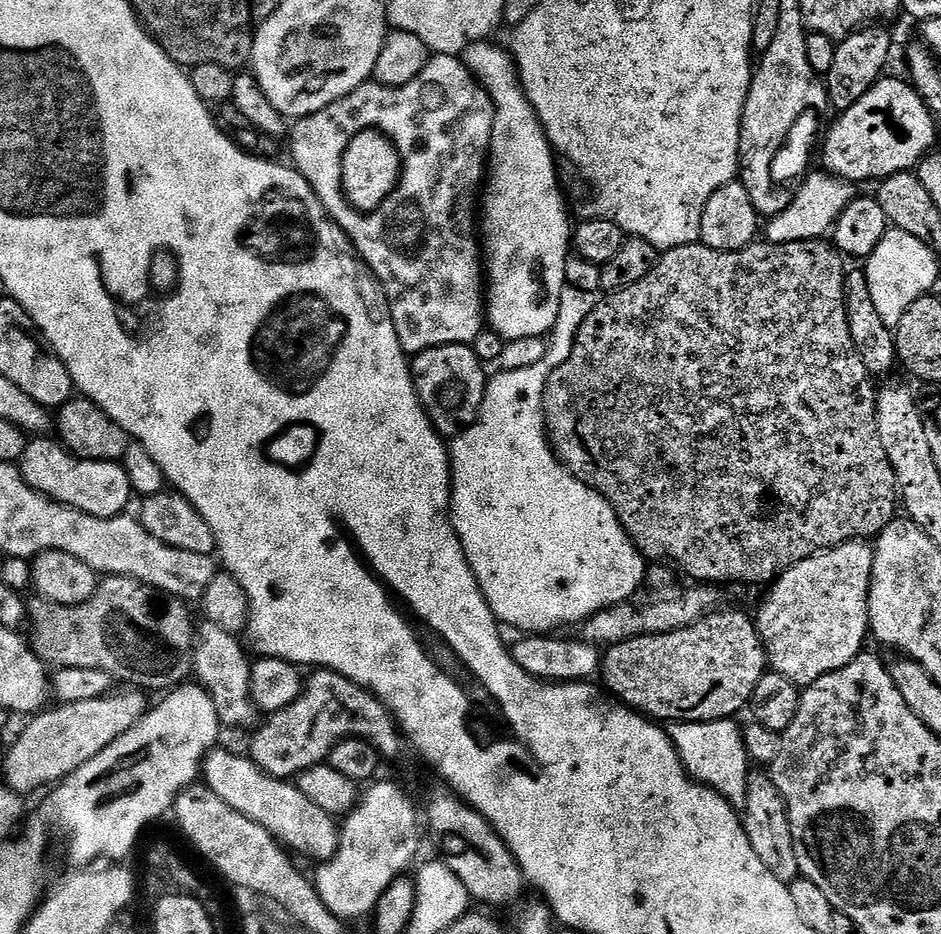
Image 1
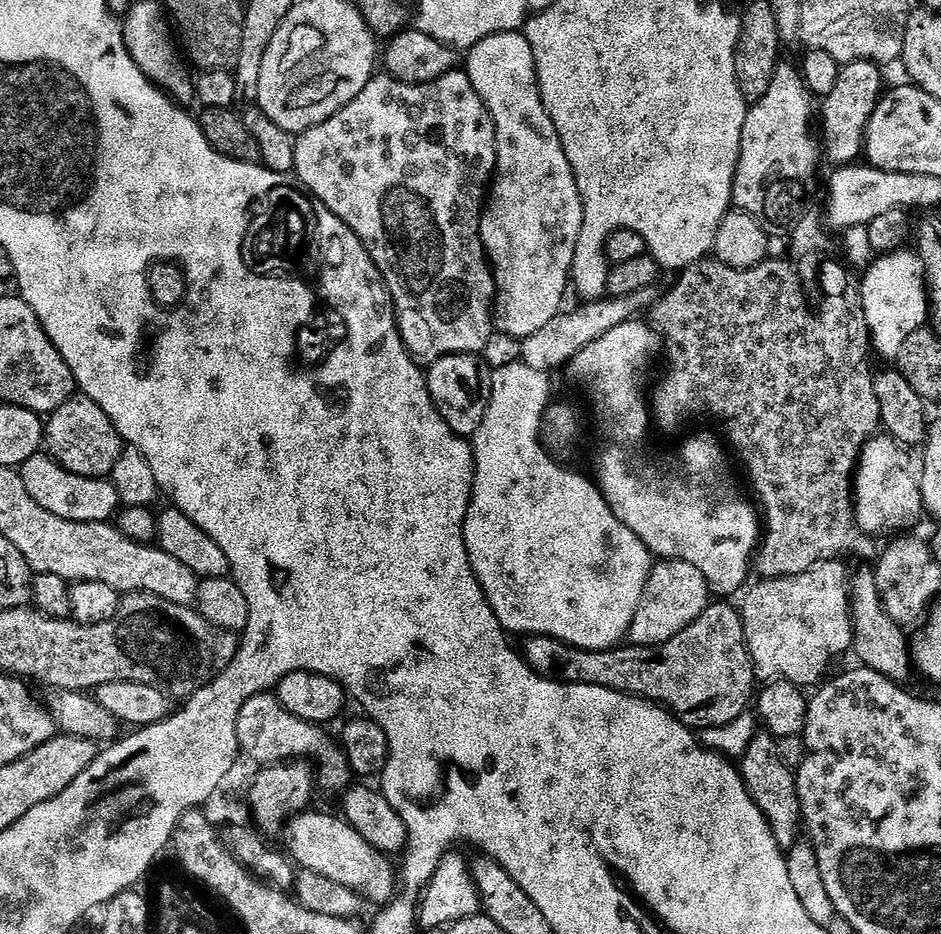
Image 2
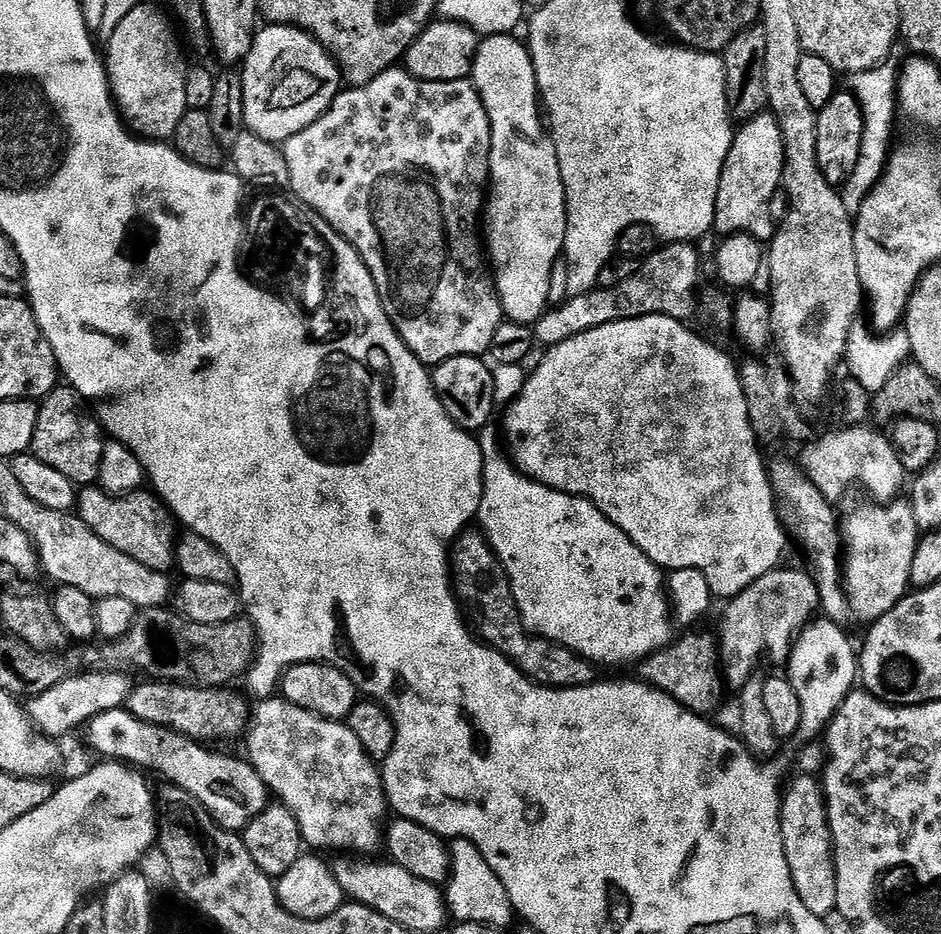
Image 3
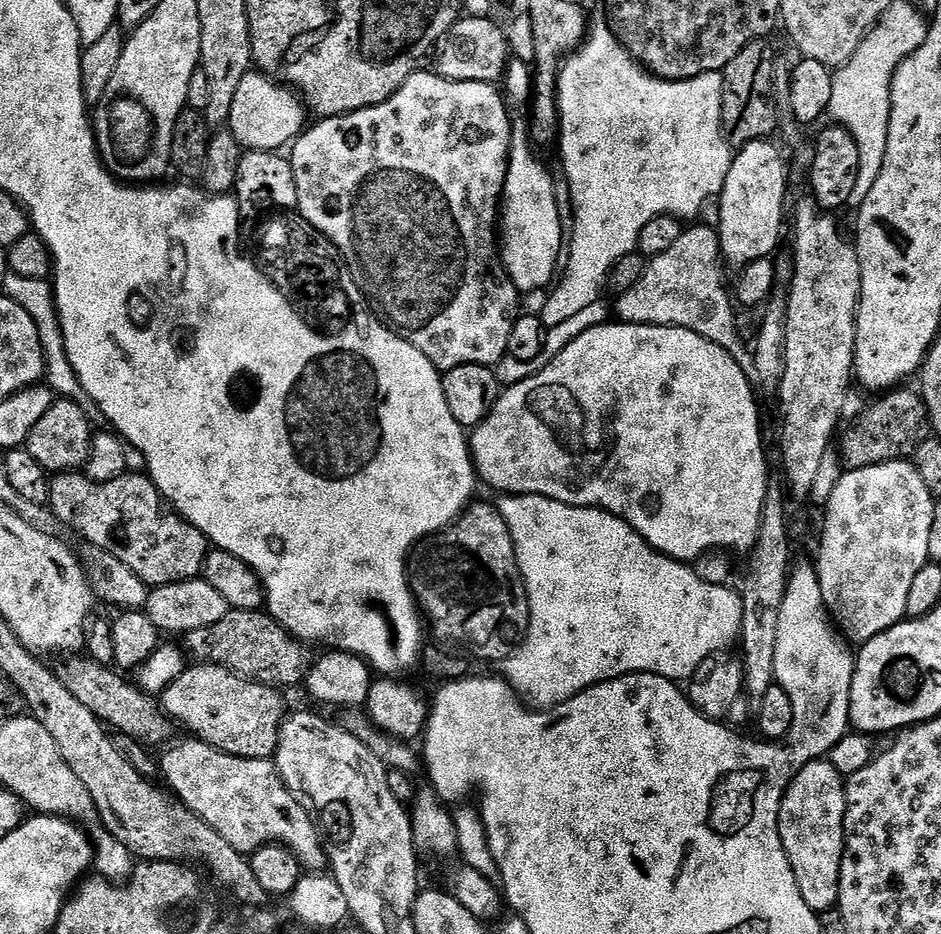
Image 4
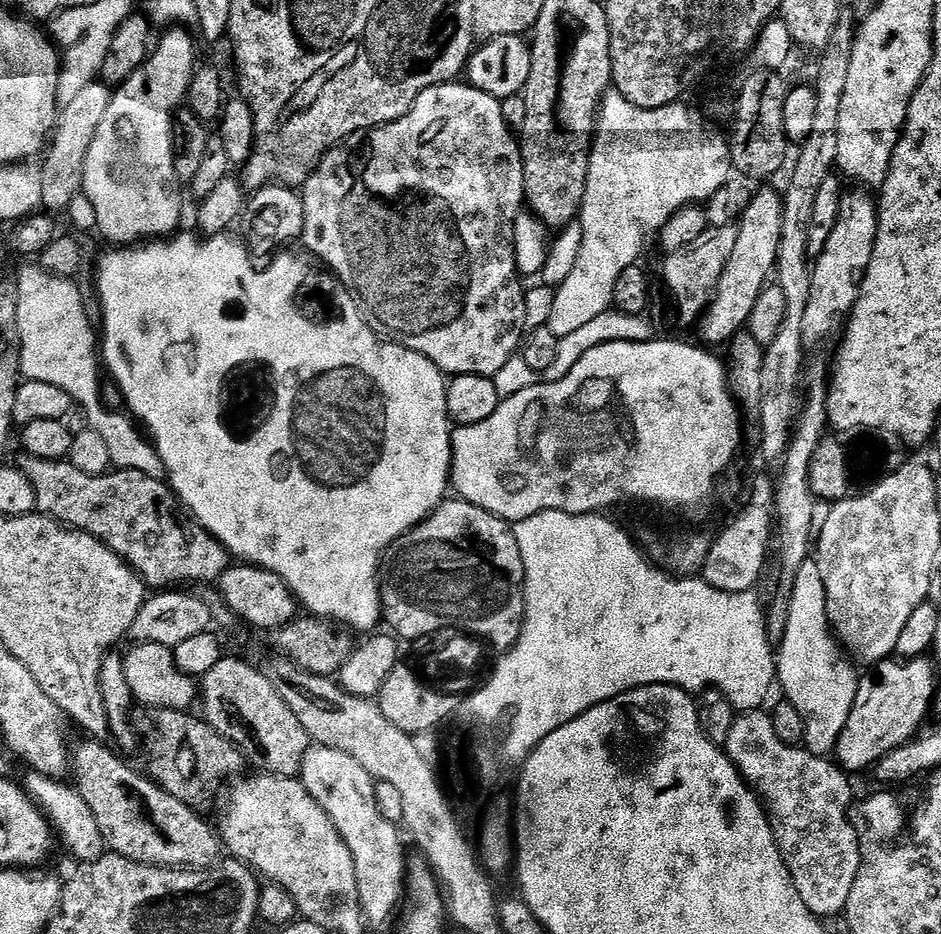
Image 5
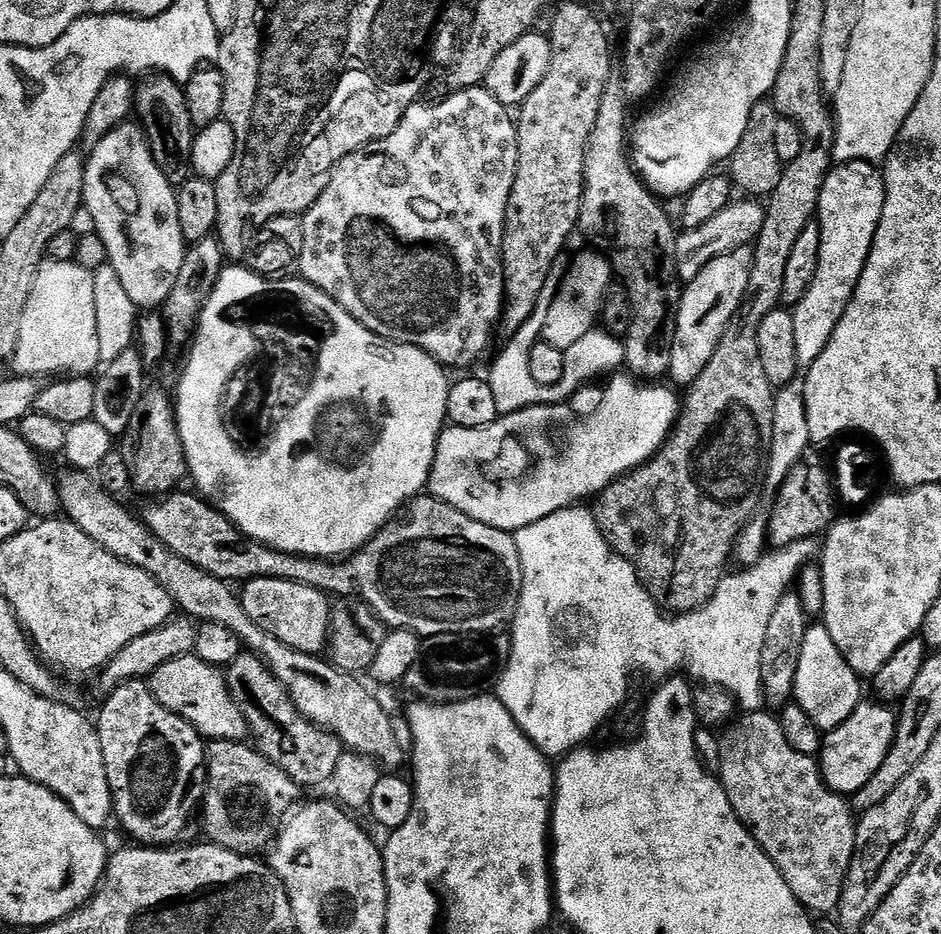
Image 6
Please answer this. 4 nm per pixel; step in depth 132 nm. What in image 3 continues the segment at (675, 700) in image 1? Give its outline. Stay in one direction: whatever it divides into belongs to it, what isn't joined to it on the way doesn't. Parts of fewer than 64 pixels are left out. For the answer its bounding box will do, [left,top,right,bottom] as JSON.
[450,530,726,717]

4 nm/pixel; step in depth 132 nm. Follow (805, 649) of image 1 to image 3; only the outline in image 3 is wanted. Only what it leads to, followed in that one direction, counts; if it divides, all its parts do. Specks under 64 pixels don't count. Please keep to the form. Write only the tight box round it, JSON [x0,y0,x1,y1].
[718,567,821,690]

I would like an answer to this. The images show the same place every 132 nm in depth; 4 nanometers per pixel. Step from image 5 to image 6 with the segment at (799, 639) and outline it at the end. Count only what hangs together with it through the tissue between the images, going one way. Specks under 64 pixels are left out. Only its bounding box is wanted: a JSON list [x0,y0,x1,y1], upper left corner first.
[795,622,862,730]

